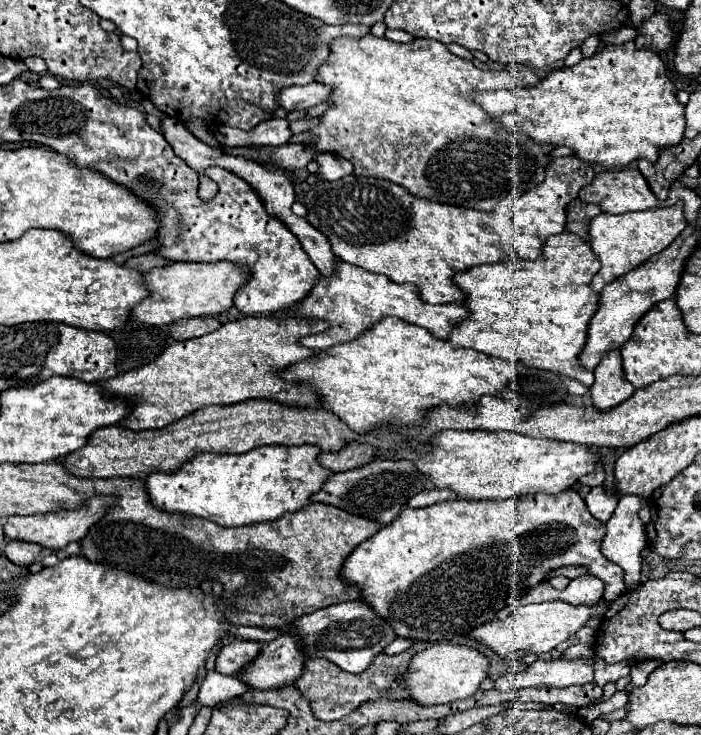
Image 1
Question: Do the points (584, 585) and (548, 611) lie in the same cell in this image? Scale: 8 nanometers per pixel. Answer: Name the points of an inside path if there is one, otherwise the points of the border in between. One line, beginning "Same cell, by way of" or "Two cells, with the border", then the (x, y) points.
Two cells, with the border (555, 598), (573, 606), (588, 607), (593, 607), (603, 600)

